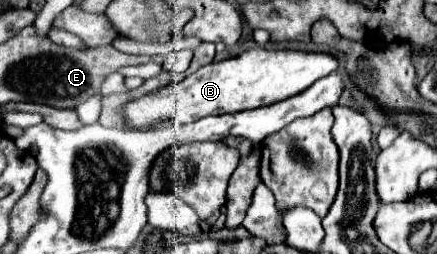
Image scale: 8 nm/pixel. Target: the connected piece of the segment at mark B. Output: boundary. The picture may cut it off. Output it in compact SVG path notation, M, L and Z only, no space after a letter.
M251 48L243 54L211 62L199 68L195 74L187 76L179 84L171 84L137 100L131 100L123 108L123 120L133 128L147 128L159 120L175 120L179 124L189 124L205 116L241 112L251 108L261 108L287 100L303 90L307 90L319 78L335 72L339 58L327 52L303 52L303 50L265 50Z

